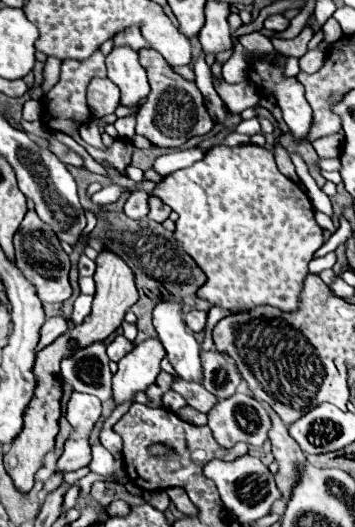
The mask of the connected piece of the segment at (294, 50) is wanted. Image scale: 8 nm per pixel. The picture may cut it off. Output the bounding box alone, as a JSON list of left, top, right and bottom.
[272,23,314,57]

